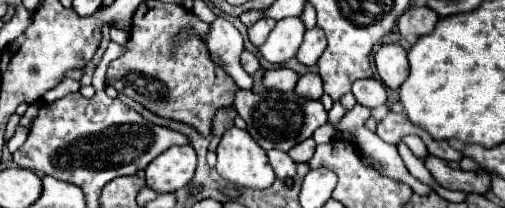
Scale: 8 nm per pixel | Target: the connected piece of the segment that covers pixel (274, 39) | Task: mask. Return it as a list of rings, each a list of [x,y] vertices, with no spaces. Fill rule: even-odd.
[[[284,17],[276,23],[276,27],[268,35],[266,43],[260,45],[258,51],[266,61],[280,65],[296,55],[300,43],[302,43],[304,31],[306,31],[306,27],[300,17]]]

